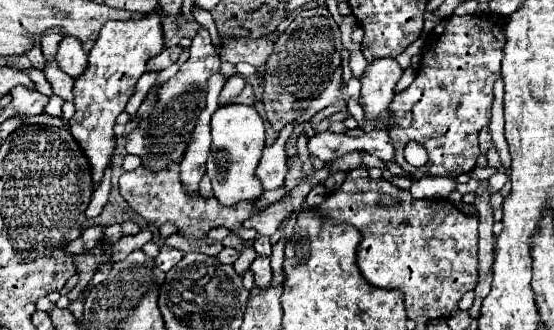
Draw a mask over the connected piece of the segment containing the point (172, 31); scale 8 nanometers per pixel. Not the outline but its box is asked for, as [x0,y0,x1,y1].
[163,16,199,46]

